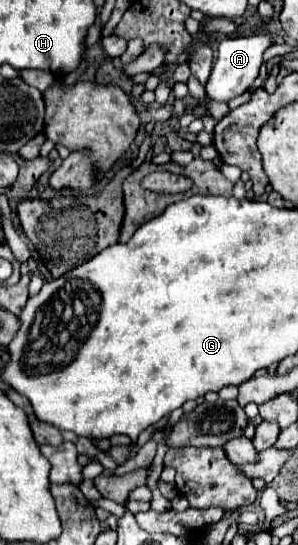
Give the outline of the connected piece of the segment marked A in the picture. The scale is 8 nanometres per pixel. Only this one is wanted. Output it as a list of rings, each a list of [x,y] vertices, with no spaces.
[[[256,34],[248,38],[226,38],[218,46],[218,58],[216,64],[210,72],[210,78],[206,82],[206,98],[210,102],[230,102],[232,98],[244,94],[254,80],[258,78],[260,64],[262,64],[262,54],[264,50],[272,44],[272,40],[266,34]]]

